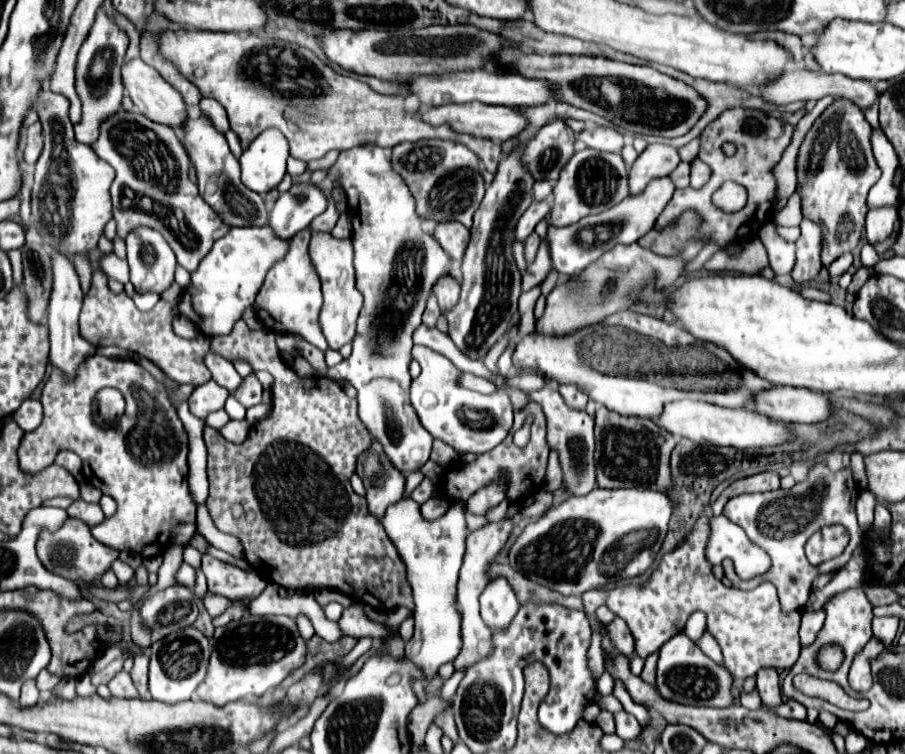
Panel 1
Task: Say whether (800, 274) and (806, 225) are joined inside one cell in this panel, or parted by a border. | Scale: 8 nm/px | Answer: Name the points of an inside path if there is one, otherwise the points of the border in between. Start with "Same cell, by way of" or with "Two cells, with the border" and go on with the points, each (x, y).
Same cell, by way of (798, 271), (810, 250)

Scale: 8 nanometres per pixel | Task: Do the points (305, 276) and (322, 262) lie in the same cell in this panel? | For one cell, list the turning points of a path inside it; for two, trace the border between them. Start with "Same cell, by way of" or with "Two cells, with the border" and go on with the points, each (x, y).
Two cells, with the border (308, 237), (310, 239), (308, 253), (316, 275), (319, 277), (322, 286), (322, 297), (324, 298), (319, 314), (319, 324), (329, 349)

